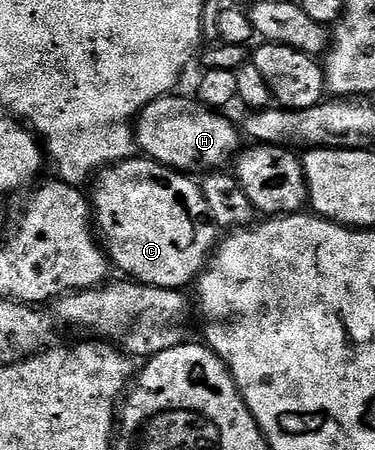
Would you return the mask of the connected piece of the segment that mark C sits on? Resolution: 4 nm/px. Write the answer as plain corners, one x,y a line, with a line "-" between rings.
133,156
125,162
101,169
95,175
95,182
96,191
90,194
94,226
99,241
110,255
111,265
124,273
121,275
141,282
144,286
178,291
183,291
184,286
191,287
204,273
210,255
218,245
218,227
209,215
201,183
195,177
171,170
169,166
143,156

